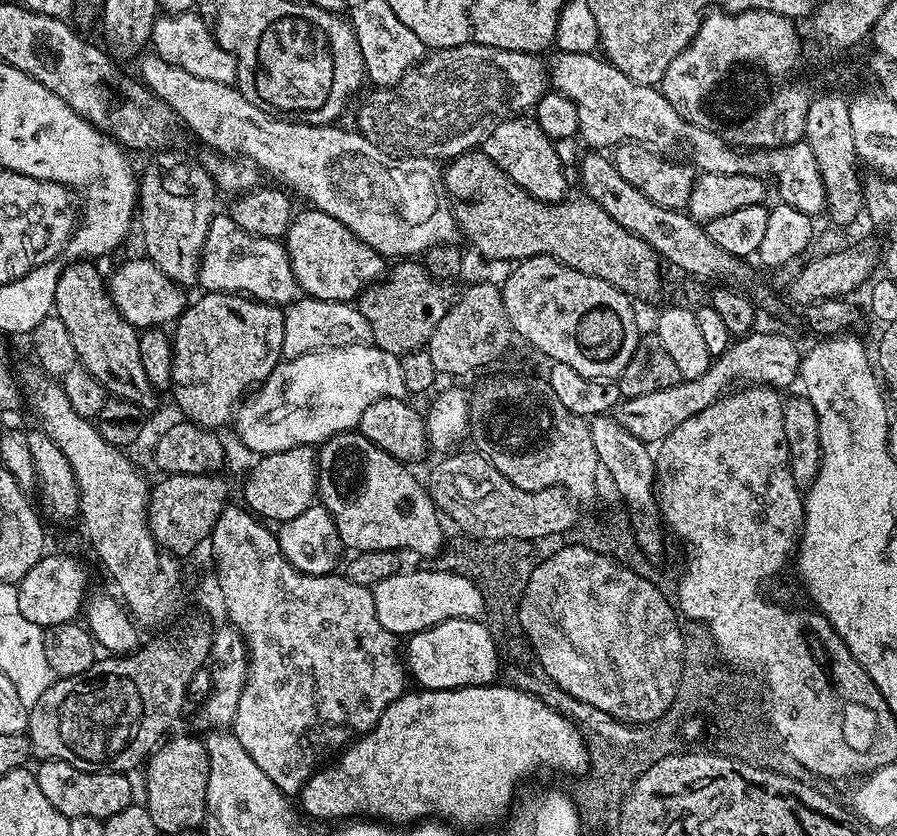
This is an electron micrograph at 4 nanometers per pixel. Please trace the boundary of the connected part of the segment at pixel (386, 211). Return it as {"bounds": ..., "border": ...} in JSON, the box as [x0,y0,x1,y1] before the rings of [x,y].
{"bounds":[139,54,458,258],"border":[[[148,54],[143,57],[144,61],[140,64],[139,79],[147,88],[153,92],[158,98],[162,98],[162,102],[166,102],[166,106],[170,106],[176,111],[176,115],[180,118],[180,123],[185,129],[188,128],[201,140],[204,144],[209,144],[212,150],[220,154],[231,154],[236,158],[253,160],[261,173],[277,176],[281,185],[287,186],[289,189],[294,188],[300,195],[308,199],[307,203],[311,207],[316,208],[319,212],[330,214],[330,218],[338,218],[342,222],[342,226],[346,226],[353,234],[362,242],[366,242],[366,246],[370,246],[378,253],[379,256],[385,258],[416,258],[427,250],[430,246],[438,246],[439,244],[450,244],[457,239],[458,229],[456,227],[456,215],[452,213],[451,203],[442,191],[442,168],[435,159],[432,158],[397,158],[395,155],[389,154],[385,149],[379,148],[376,144],[372,144],[367,138],[361,136],[359,131],[351,130],[347,132],[344,128],[331,128],[325,122],[313,122],[310,124],[300,124],[297,120],[286,120],[279,115],[273,114],[265,109],[254,106],[254,102],[250,102],[239,88],[231,84],[223,84],[222,82],[209,82],[206,78],[197,78],[194,74],[182,70],[182,66],[174,66],[170,62],[166,62],[160,56]]]}

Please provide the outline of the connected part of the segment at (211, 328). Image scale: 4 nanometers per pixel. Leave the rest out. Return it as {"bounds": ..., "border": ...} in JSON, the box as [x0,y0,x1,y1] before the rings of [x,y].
{"bounds":[172,291,285,430],"border":[[[205,291],[204,296],[200,296],[196,301],[189,303],[185,307],[183,314],[180,315],[179,320],[175,321],[174,335],[172,336],[172,382],[174,385],[174,393],[176,392],[176,404],[185,412],[187,419],[193,424],[202,426],[203,428],[210,428],[213,430],[220,430],[220,427],[228,421],[228,423],[235,417],[235,411],[239,407],[241,400],[254,387],[263,383],[266,377],[277,367],[283,357],[284,347],[282,346],[285,338],[285,311],[275,304],[262,303],[260,300],[253,300],[252,297],[241,296],[239,293],[232,292],[210,292]]]}

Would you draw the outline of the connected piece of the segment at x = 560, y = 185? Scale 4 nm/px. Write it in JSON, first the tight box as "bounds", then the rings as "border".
{"bounds":[482,114,568,204],"border":[[[516,114],[502,121],[485,138],[482,150],[515,184],[522,186],[534,198],[548,204],[559,204],[565,199],[568,180],[564,177],[564,164],[556,153],[557,145],[538,126],[535,118]]]}

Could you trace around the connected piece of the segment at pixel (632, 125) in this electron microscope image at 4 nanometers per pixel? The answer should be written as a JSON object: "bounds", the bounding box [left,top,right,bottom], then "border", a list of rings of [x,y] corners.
{"bounds":[548,51,825,218],"border":[[[557,51],[551,60],[548,60],[548,68],[550,71],[550,84],[555,91],[560,92],[566,98],[570,98],[570,102],[574,102],[574,106],[578,110],[578,126],[580,127],[580,131],[578,133],[579,139],[584,139],[586,143],[588,143],[587,147],[592,150],[608,150],[617,144],[622,144],[625,142],[635,142],[638,144],[647,144],[656,150],[665,150],[664,148],[668,148],[671,144],[676,144],[680,140],[680,136],[684,136],[688,132],[688,148],[692,151],[692,160],[691,163],[695,165],[700,172],[713,172],[714,174],[746,174],[747,176],[758,176],[761,178],[769,178],[768,176],[773,176],[776,179],[776,192],[780,195],[779,199],[783,201],[785,204],[789,204],[790,206],[794,206],[794,210],[802,210],[807,216],[811,216],[813,218],[819,217],[818,214],[820,212],[823,213],[825,211],[825,198],[824,198],[824,188],[823,188],[823,180],[819,176],[818,163],[814,160],[814,153],[810,150],[810,146],[801,142],[792,145],[784,145],[781,148],[772,148],[772,149],[762,149],[760,151],[753,150],[744,150],[741,151],[740,148],[733,146],[727,139],[724,140],[719,136],[716,132],[707,132],[709,129],[704,126],[692,126],[685,124],[684,119],[680,117],[678,114],[678,110],[674,110],[674,106],[670,106],[670,102],[666,102],[666,98],[661,94],[659,87],[650,85],[650,84],[639,84],[638,82],[634,82],[630,78],[626,78],[626,74],[622,74],[622,70],[618,70],[611,63],[605,60],[603,57],[596,55],[595,53],[586,54],[586,53],[566,53],[562,51]]]}

